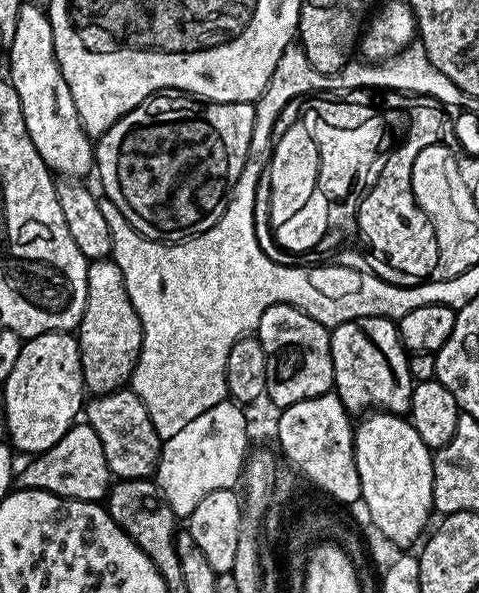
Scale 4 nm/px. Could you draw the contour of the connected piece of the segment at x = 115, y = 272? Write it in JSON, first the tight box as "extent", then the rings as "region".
{"extent":[75,258,143,396],"region":[[[112,258],[95,259],[87,269],[87,305],[75,332],[85,390],[90,396],[106,395],[122,390],[132,380],[141,352],[143,329],[135,305],[131,305],[123,273]]]}

